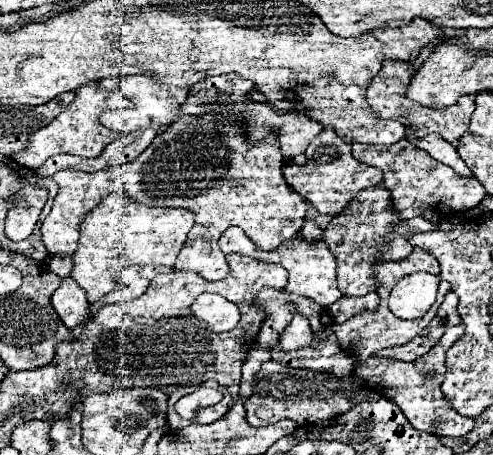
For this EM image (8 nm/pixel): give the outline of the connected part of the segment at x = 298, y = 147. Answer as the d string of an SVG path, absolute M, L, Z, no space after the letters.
M282 114L286 118L286 138L282 134L278 136L280 140L280 150L284 154L286 164L304 164L306 162L306 146L310 144L316 134L320 134L322 124L316 120L310 120L302 114Z

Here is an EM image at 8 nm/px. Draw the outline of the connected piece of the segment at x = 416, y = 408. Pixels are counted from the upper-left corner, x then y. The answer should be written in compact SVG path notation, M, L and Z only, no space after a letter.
M458 324L450 330L446 330L446 334L438 340L438 344L430 352L426 352L422 358L416 358L412 362L370 358L368 362L358 366L356 374L370 390L382 394L384 398L390 398L404 412L404 416L408 418L408 422L416 430L430 432L430 434L436 434L436 436L452 436L452 438L466 436L474 428L474 420L452 410L452 406L446 404L446 400L442 398L442 390L440 390L440 386L444 382L444 374L446 374L446 364L444 364L446 350L462 334L464 334L464 326Z

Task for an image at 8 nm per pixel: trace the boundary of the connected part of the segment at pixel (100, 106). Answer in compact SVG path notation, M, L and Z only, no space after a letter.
M100 84L80 86L74 94L76 94L74 102L64 112L60 112L48 126L30 134L30 138L26 142L24 150L42 150L42 164L54 154L74 154L74 156L82 156L82 158L100 156L102 150L118 138L118 134L114 134L112 130L104 128L98 122L100 114L106 108L132 108L134 106L134 102L130 102L130 98L126 98L120 90L104 90Z

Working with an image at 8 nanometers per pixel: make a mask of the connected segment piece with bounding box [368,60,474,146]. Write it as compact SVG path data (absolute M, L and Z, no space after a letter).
M398 60L384 62L382 70L374 76L374 80L368 86L368 102L372 110L384 120L400 120L406 126L406 134L414 138L422 138L426 134L438 132L442 134L444 140L456 146L458 138L468 130L470 116L474 112L474 98L458 98L458 102L454 106L448 106L446 110L430 110L426 106L418 106L418 102L410 102L410 98L404 96L410 78L414 78L414 70L416 66L412 62L398 62Z

